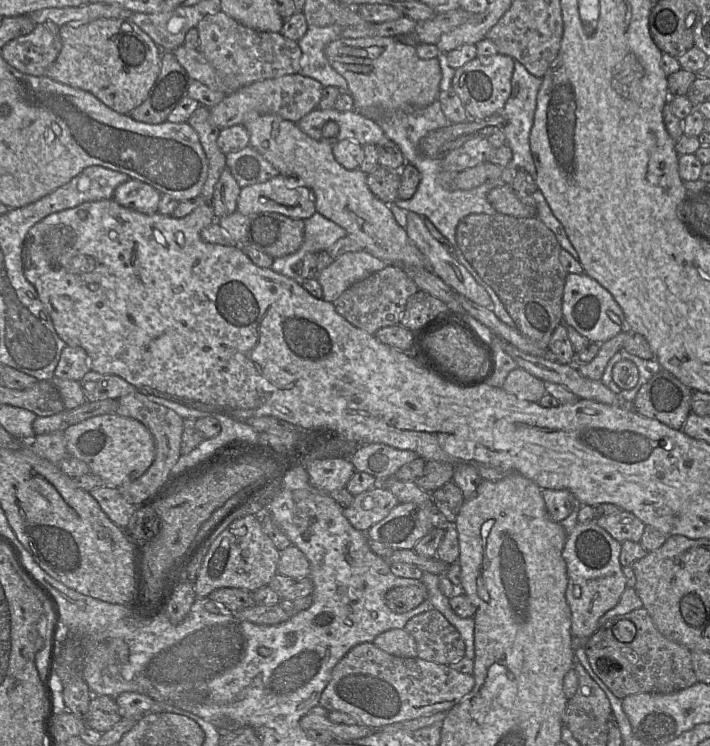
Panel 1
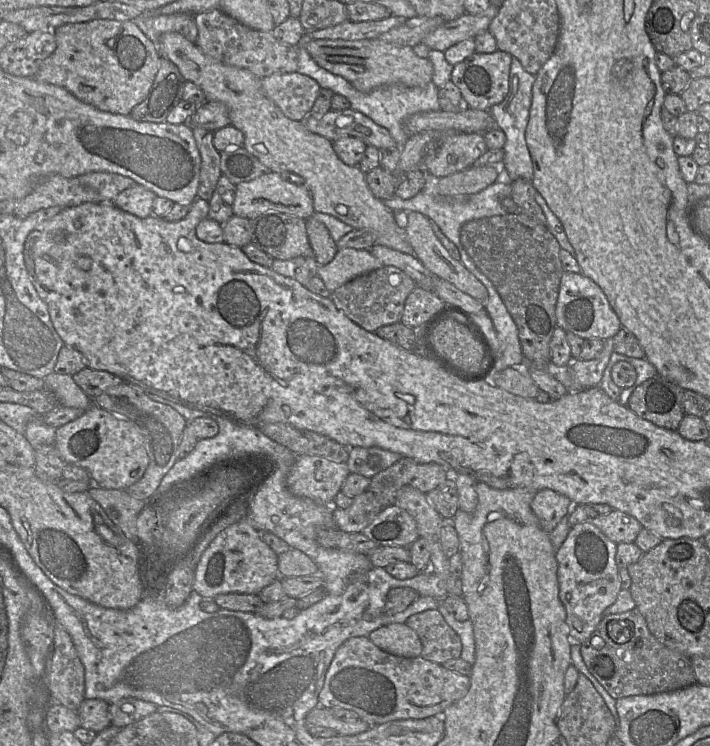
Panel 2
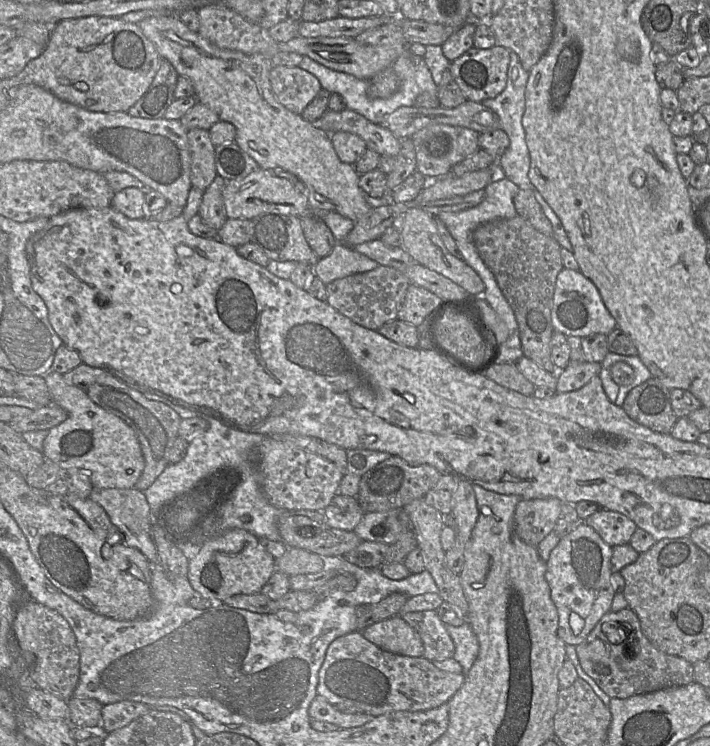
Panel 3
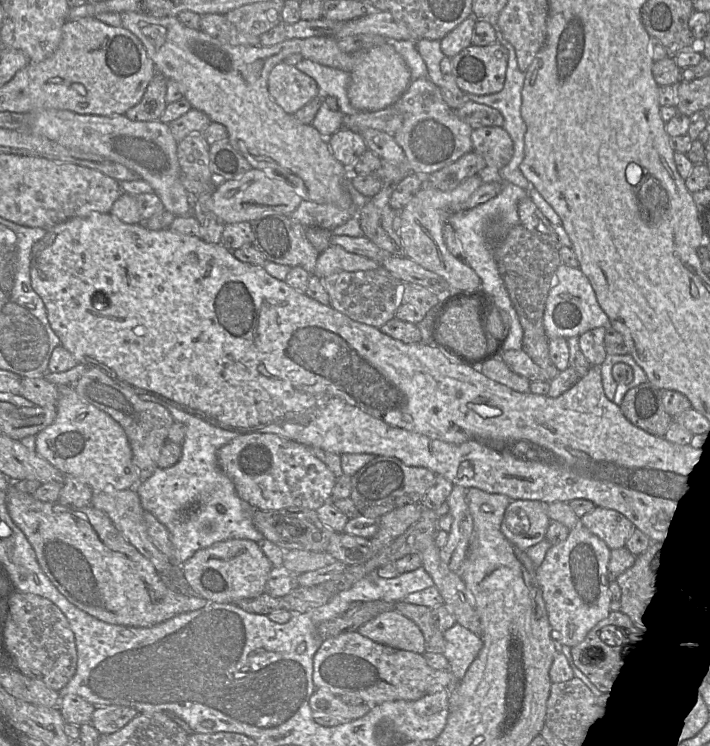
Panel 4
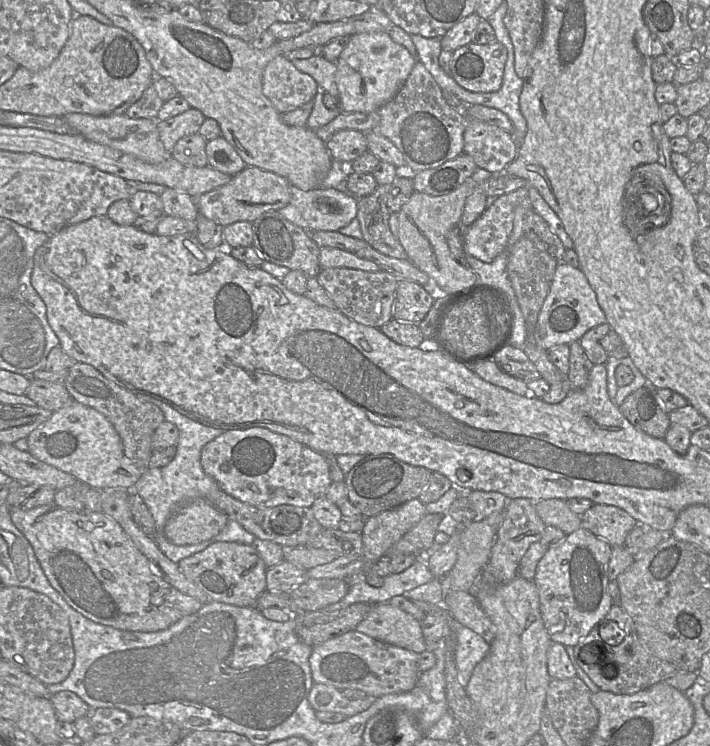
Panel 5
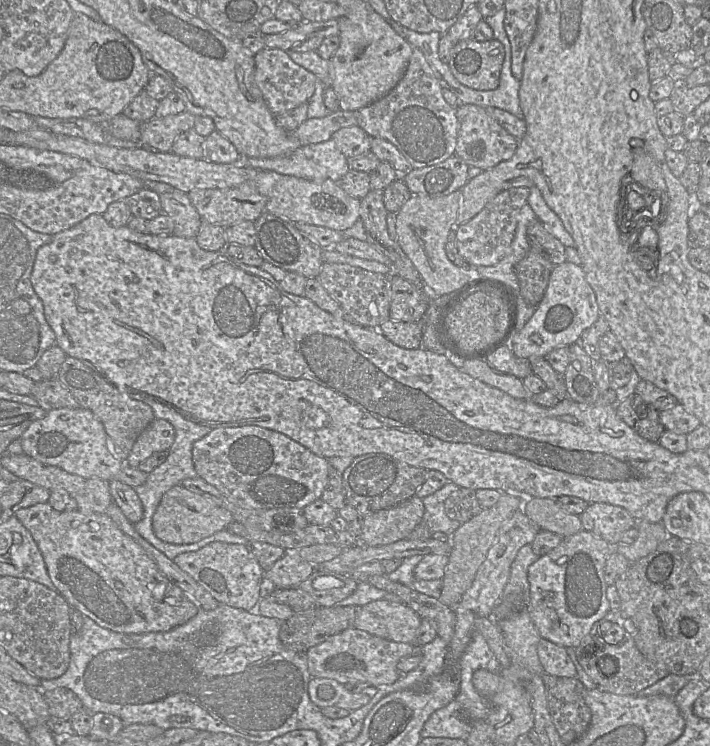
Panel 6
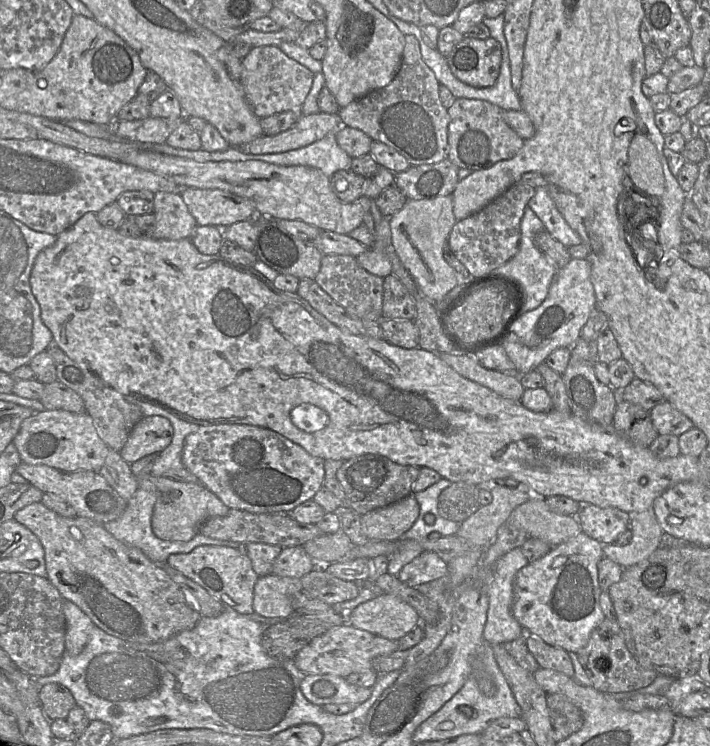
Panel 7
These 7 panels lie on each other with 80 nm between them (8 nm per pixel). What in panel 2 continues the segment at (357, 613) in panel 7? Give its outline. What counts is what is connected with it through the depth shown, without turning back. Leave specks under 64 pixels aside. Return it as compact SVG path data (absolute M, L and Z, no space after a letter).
M406 623L384 625L369 635L369 640L381 650L395 656L421 656L422 643L417 633Z

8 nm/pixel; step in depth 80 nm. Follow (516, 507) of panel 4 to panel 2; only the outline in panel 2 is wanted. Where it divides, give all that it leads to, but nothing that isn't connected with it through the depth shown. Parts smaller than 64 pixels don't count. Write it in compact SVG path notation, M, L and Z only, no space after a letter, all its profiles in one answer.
M551 489L536 492L531 502L533 513L547 533L550 533L563 517L567 517L572 508L573 503L568 497Z

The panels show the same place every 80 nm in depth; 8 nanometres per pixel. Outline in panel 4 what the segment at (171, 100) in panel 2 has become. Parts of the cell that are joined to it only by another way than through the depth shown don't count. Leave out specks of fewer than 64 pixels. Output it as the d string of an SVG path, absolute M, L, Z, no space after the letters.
M156 73L148 84L142 99L130 108L125 115L130 120L154 121L159 120L163 114L167 101L167 78L161 73Z

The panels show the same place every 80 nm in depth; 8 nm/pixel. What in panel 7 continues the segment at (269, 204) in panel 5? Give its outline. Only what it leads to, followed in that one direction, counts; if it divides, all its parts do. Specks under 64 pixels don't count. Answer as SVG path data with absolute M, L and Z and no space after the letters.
M184 188L181 196L197 226L226 228L254 219L254 201L219 189Z

